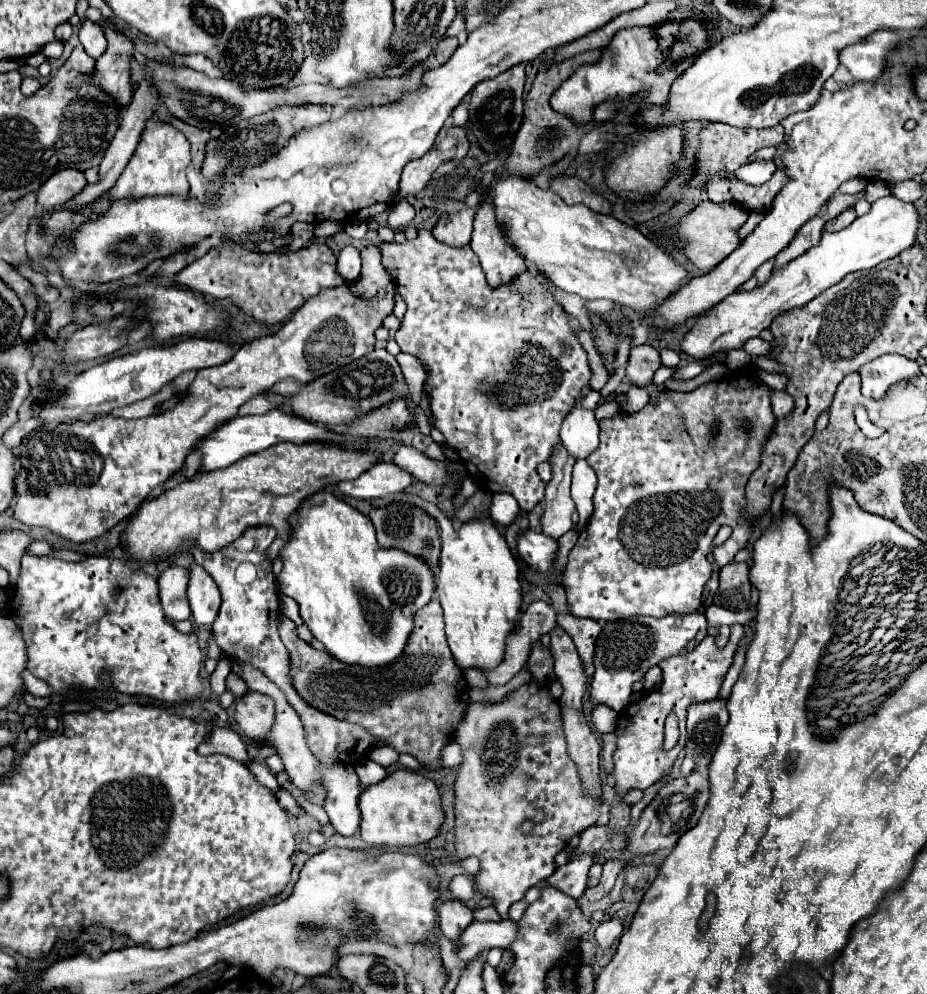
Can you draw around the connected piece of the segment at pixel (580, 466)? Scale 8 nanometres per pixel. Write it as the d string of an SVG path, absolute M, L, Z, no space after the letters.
M579 459L575 462L572 471L572 500L578 510L578 528L584 528L584 524L590 520L594 512L592 496L596 488L596 474L588 466L585 459Z

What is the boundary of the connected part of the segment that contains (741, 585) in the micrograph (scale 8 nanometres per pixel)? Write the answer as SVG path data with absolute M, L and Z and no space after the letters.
M732 562L720 570L718 592L714 594L714 604L732 612L746 610L750 602L750 582L748 582L748 564Z

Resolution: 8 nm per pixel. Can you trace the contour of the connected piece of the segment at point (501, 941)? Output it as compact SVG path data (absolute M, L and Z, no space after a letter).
M510 918L500 920L500 922L472 922L462 932L456 944L458 948L454 948L454 952L458 954L460 960L470 962L484 950L490 950L490 948L506 950L510 942L514 940L516 932L518 932L516 922Z

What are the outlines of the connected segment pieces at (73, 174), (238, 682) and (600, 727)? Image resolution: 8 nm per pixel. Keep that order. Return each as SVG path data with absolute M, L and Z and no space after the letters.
M68 168L56 172L54 176L50 176L50 180L46 180L46 184L42 184L42 188L36 192L36 202L44 210L58 208L72 200L78 192L82 192L84 186L86 186L84 174L74 168Z
M234 672L228 674L228 678L226 678L226 688L228 688L236 698L240 698L240 696L248 690L246 684L242 682L242 678L240 678L238 674L234 674Z
M598 706L594 712L592 712L592 722L596 726L598 732L614 732L616 730L616 718L618 714L606 706Z

